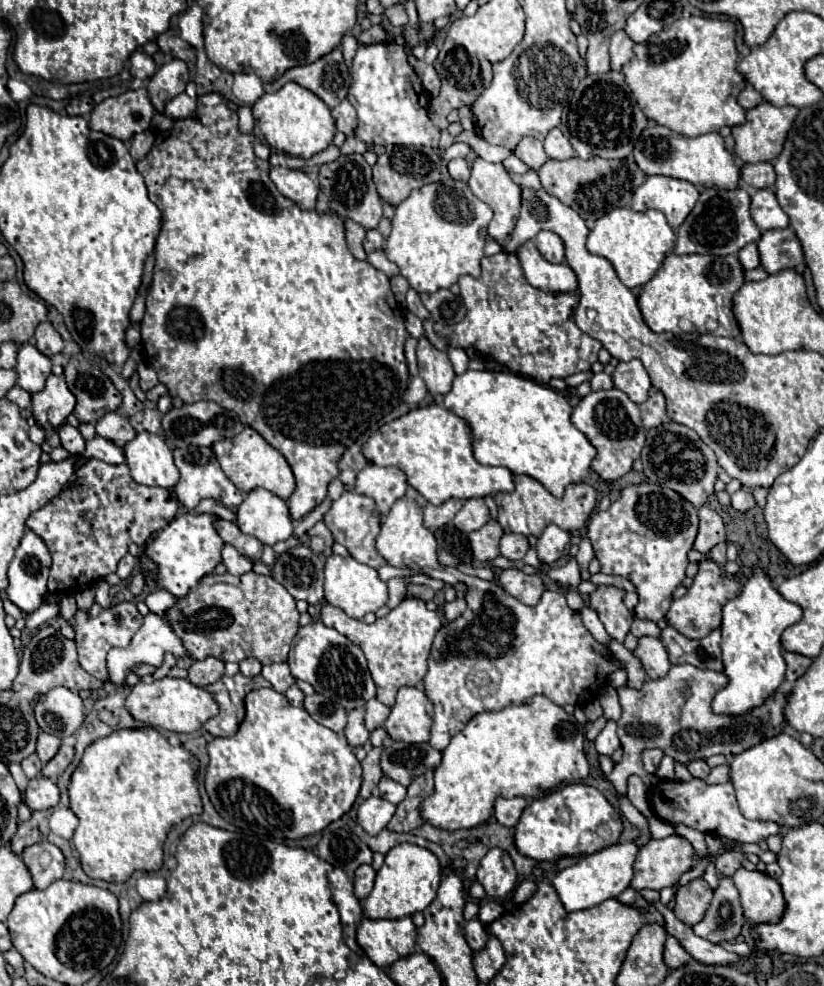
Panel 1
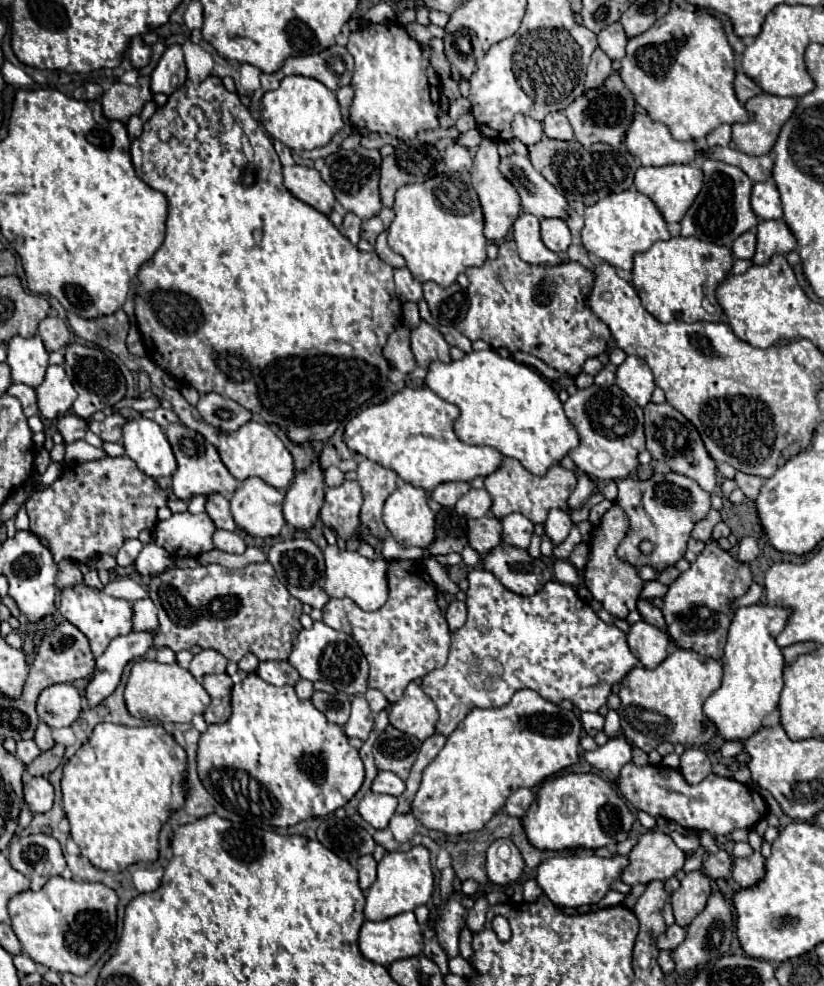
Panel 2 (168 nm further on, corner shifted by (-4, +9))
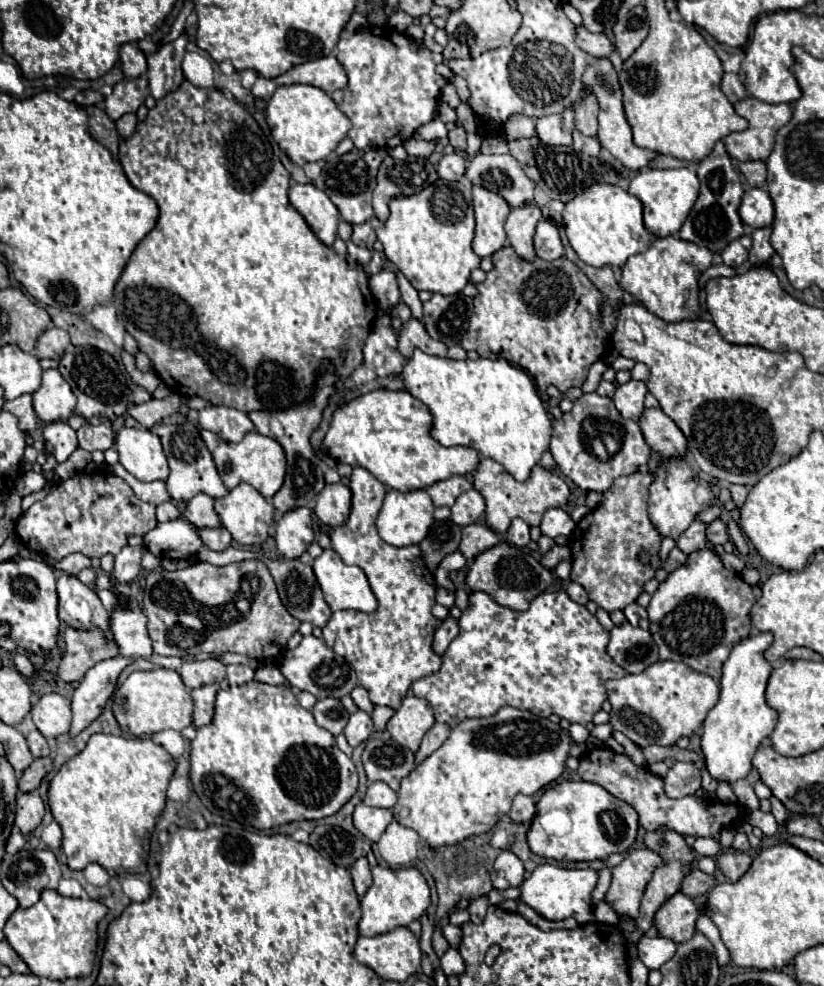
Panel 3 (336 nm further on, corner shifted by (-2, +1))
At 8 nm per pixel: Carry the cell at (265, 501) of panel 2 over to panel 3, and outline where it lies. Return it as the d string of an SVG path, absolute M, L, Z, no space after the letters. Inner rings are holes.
M239 484L227 496L215 500L215 512L221 526L227 528L239 544L263 544L273 524L275 508L249 484Z

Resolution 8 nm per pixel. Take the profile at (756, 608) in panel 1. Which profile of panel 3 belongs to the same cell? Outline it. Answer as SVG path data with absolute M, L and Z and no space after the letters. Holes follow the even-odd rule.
M755 632L735 644L727 662L723 664L719 702L707 714L701 734L701 750L713 780L733 784L745 778L751 770L751 760L757 748L767 740L767 736L771 736L777 724L777 712L765 702L765 688L773 668L763 658L763 652L771 642L773 636L769 632Z

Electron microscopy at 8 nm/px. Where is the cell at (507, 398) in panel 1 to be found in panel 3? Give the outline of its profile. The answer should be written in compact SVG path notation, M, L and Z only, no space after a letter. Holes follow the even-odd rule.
M415 348L413 356L405 362L401 380L407 392L421 400L431 412L431 438L443 446L469 446L477 450L485 458L493 458L503 464L503 468L515 480L527 480L531 468L541 460L541 454L549 450L551 440L551 420L547 418L547 410L543 408L541 398L537 396L537 388L529 374L517 366L511 366L507 360L451 360L429 356Z

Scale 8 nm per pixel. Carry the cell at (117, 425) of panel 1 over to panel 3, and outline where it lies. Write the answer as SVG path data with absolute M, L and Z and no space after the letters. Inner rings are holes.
M83 424L79 430L77 430L77 440L79 440L79 446L93 452L93 450L101 450L105 452L107 448L111 448L115 444L115 434L111 430L111 426L107 424Z

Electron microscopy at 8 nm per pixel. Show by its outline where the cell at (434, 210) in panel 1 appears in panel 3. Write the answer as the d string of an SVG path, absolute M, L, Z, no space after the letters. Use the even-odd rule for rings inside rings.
M461 178L459 182L447 182L437 180L435 184L427 186L423 192L413 196L395 198L389 204L391 216L379 228L377 238L385 248L385 256L405 274L405 278L411 282L415 290L431 290L439 294L457 294L465 288L469 282L469 274L473 268L479 268L481 258L471 250L473 230L475 230L475 216L473 216L473 204L471 204L471 182L467 178Z

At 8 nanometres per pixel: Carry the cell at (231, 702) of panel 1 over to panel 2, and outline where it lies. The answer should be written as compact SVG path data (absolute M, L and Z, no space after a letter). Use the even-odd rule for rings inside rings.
M211 674L203 678L203 688L211 696L211 704L205 710L207 724L219 724L231 716L231 688L233 680L229 674Z

